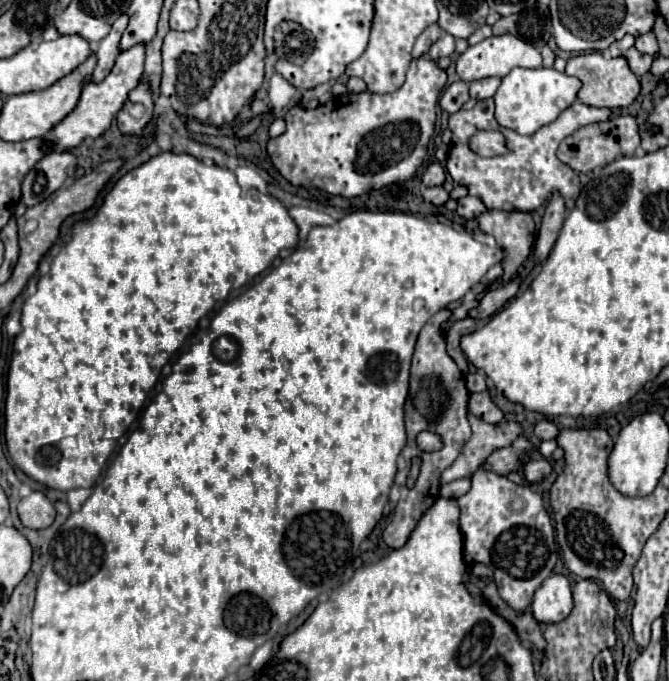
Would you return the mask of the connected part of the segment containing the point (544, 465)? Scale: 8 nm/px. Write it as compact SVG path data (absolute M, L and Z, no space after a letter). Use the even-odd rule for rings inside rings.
M533 459L523 467L523 475L529 483L543 481L551 473L551 463L547 459Z

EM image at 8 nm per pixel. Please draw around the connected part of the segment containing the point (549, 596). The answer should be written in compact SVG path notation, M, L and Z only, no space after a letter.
M551 575L535 591L531 613L539 623L563 621L573 609L571 583L565 575Z

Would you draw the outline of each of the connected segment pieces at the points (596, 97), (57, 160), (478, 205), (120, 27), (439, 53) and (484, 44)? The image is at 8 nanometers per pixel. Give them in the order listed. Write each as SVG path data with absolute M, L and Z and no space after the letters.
M579 53L567 61L565 73L577 77L583 83L577 97L579 97L579 101L583 101L585 105L591 105L591 107L609 107L609 109L629 107L641 89L639 79L631 73L625 57L615 57L615 59L605 61L605 57L601 53Z
M65 151L65 153L49 153L45 155L23 179L21 191L23 197L21 201L27 207L37 205L39 201L47 199L49 195L53 195L59 187L63 187L67 177L73 177L77 169L77 157L73 155L73 151Z
M467 195L467 197L461 197L457 201L457 213L463 217L463 219L477 219L481 213L487 211L487 207L483 205L483 201L479 197L473 197L473 195Z
M121 15L113 23L109 35L101 41L99 51L97 51L99 61L97 61L97 67L93 71L93 81L101 81L101 79L105 79L109 75L109 71L111 71L111 67L113 67L117 55L119 55L119 41L121 41L121 33L125 31L127 21L129 21L129 15Z
M445 33L439 41L435 41L433 45L431 45L431 49L429 49L429 57L433 59L433 61L437 61L437 59L441 59L441 57L449 57L449 55L453 55L455 53L455 37L453 35L449 35L449 33Z
M509 33L499 37L489 37L477 45L471 45L457 59L457 75L463 81L475 81L485 77L505 77L513 67L541 67L541 53L527 41L521 41L519 37Z

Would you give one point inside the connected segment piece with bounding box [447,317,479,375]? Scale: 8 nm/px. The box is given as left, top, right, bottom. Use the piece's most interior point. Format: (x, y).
(465, 326)

